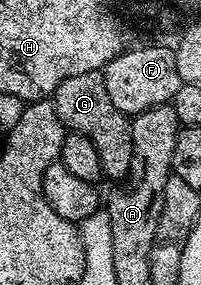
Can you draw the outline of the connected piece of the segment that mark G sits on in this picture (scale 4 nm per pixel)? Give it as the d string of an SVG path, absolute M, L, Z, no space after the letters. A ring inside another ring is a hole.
M101 71L82 72L80 76L70 76L62 80L54 95L54 105L64 127L77 134L85 134L94 144L94 148L98 148L105 179L123 180L128 177L132 159L130 118L114 108L114 103L106 92L106 80Z

